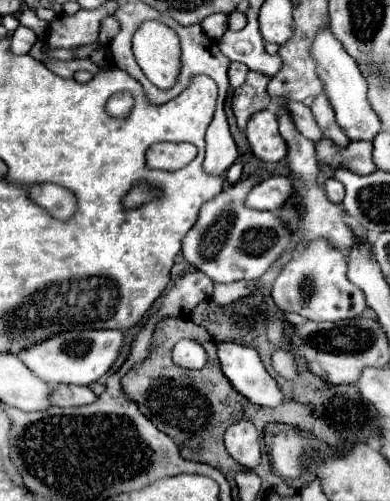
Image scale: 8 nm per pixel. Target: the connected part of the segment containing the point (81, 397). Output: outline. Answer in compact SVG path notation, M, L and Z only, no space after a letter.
M53 385L51 387L51 403L59 407L73 407L73 405L89 405L97 397L89 387L79 385Z

